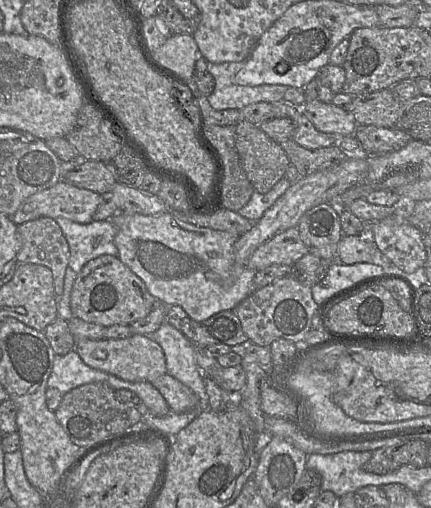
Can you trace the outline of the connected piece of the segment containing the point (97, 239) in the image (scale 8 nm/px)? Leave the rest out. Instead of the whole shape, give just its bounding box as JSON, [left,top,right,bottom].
[54,218,119,274]

